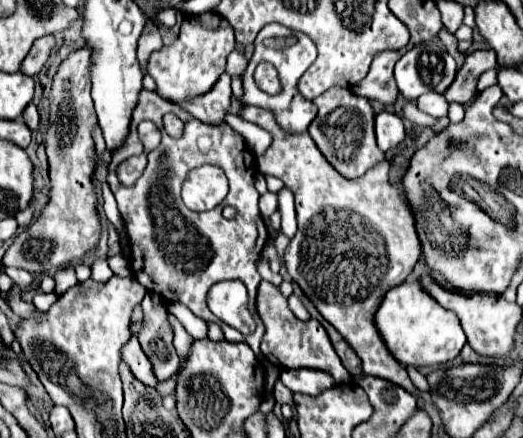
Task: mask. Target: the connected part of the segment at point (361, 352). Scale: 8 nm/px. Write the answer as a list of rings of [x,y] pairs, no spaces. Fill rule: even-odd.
[[[242,107],[238,115],[272,135],[272,145],[258,159],[258,169],[282,179],[296,199],[298,231],[284,253],[288,275],[300,285],[320,315],[356,351],[366,375],[384,377],[412,395],[418,395],[406,369],[388,353],[374,327],[374,313],[380,307],[382,297],[386,291],[406,281],[422,253],[402,179],[390,183],[388,165],[378,165],[360,179],[346,179],[324,159],[306,131],[304,135],[280,131],[272,111],[264,111],[262,107]],[[328,209],[334,211],[338,219],[334,219]],[[342,213],[348,213],[350,221],[342,221]],[[312,227],[316,227],[316,231],[306,233]]]

